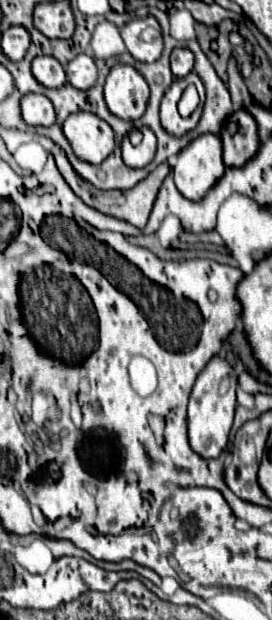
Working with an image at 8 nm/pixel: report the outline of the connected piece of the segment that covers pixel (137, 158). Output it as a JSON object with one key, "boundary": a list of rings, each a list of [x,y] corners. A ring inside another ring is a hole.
{"boundary":[[[141,128],[143,140],[139,146],[133,146],[129,138],[123,138],[123,160],[131,168],[145,168],[157,150],[157,138],[149,128]]]}

